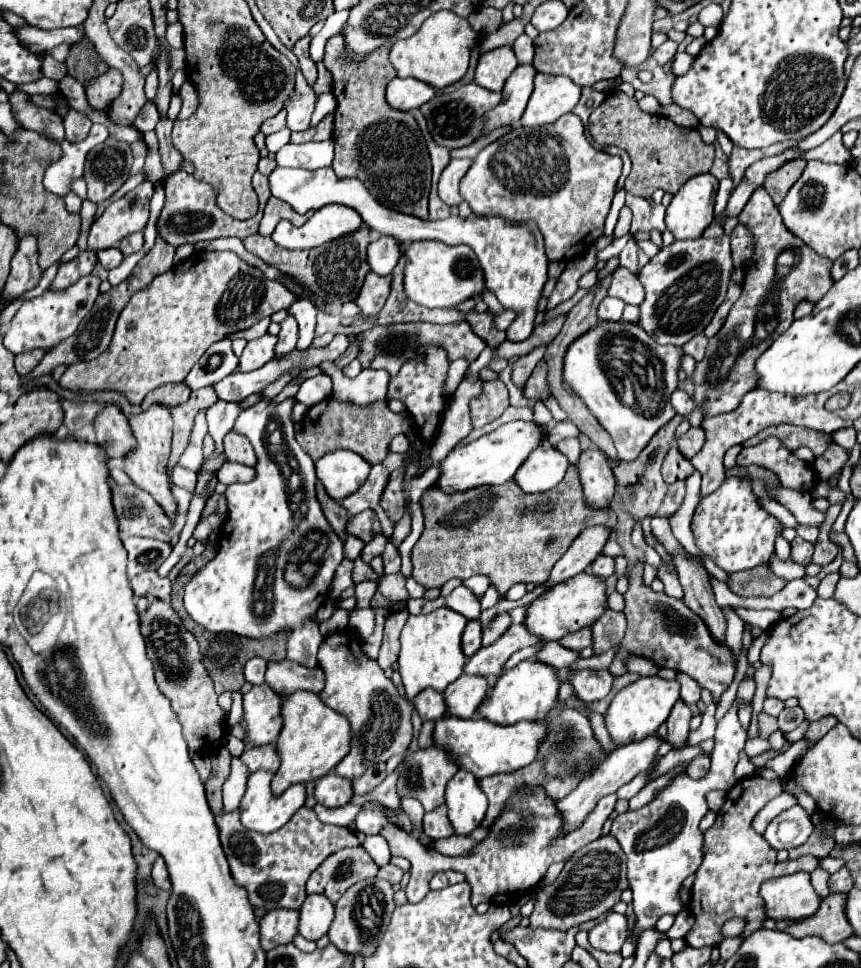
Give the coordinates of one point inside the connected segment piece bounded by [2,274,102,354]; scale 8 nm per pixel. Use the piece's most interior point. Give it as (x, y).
(43, 322)

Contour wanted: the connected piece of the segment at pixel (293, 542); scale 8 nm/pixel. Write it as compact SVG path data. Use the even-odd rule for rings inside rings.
M288 398L286 402L282 404L276 404L272 406L270 402L258 402L254 406L250 406L248 410L242 410L238 420L236 420L236 426L234 430L248 436L248 440L252 442L254 446L254 452L256 452L256 476L250 480L250 482L244 482L244 484L230 484L228 490L226 490L226 498L228 498L228 522L222 526L222 536L218 536L218 552L214 556L212 562L208 562L208 566L204 566L186 586L186 592L184 592L184 606L186 606L186 612L192 616L194 622L198 622L200 626L204 626L206 630L210 632L232 632L232 634L240 634L240 636L248 636L248 638L264 638L264 636L270 636L274 632L282 632L282 630L290 630L288 634L288 660L294 660L306 668L316 668L318 662L316 662L316 652L318 652L318 646L322 642L322 634L318 632L318 624L314 622L314 614L316 610L320 608L320 604L326 600L328 596L328 588L330 588L330 582L332 582L332 576L338 568L338 564L344 560L344 542L336 536L336 532L332 530L332 526L328 524L320 504L318 504L318 498L316 498L316 474L314 474L314 462L312 458L300 448L300 444L294 440L294 422L290 420L290 410L292 406L296 404L294 398ZM278 432L280 434L280 442L270 442L270 434ZM312 530L318 530L318 538L304 538L308 532Z

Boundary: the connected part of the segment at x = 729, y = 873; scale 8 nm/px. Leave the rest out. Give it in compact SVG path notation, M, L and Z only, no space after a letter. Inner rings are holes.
M752 776L746 780L740 780L730 792L722 806L722 810L716 816L714 826L704 832L704 842L708 846L702 866L696 870L696 880L692 886L692 898L690 898L690 912L696 918L696 924L692 930L684 936L686 944L692 948L702 946L718 946L722 936L722 926L730 918L744 918L746 928L740 934L740 938L748 938L752 932L760 930L766 920L764 902L760 896L760 886L778 876L788 876L794 872L812 872L818 866L818 860L814 856L800 856L796 860L779 862L777 853L770 844L754 832L752 820L766 806L768 800L776 798L782 792L782 780L764 780L762 776Z

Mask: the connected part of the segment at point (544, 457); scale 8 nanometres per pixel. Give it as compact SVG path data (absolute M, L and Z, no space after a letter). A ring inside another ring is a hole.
M538 446L538 450L530 452L530 458L522 462L522 466L514 474L514 482L524 492L546 492L552 490L566 474L568 460L552 446Z

